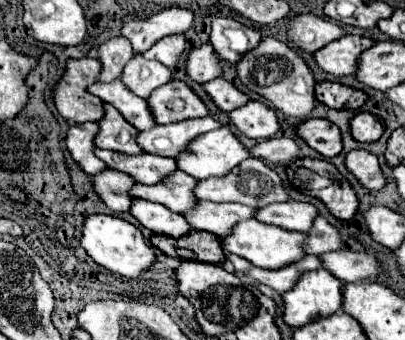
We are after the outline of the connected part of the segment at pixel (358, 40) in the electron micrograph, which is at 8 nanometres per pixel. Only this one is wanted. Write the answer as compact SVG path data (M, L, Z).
M344 35L338 41L332 41L324 49L316 51L316 63L320 69L332 73L332 75L354 75L354 69L358 69L358 57L374 45L374 39L360 37L360 35Z

